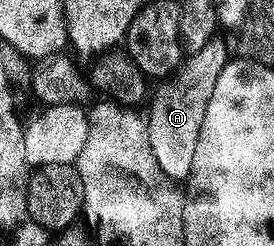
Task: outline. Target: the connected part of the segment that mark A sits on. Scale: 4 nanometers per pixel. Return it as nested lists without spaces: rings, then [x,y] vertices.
[[[213,36],[200,50],[191,53],[179,65],[175,76],[163,81],[163,85],[151,95],[150,108],[146,110],[149,145],[156,155],[157,164],[175,182],[185,181],[189,177],[196,140],[204,122],[204,110],[207,109],[212,90],[229,59],[227,44],[220,36]]]

